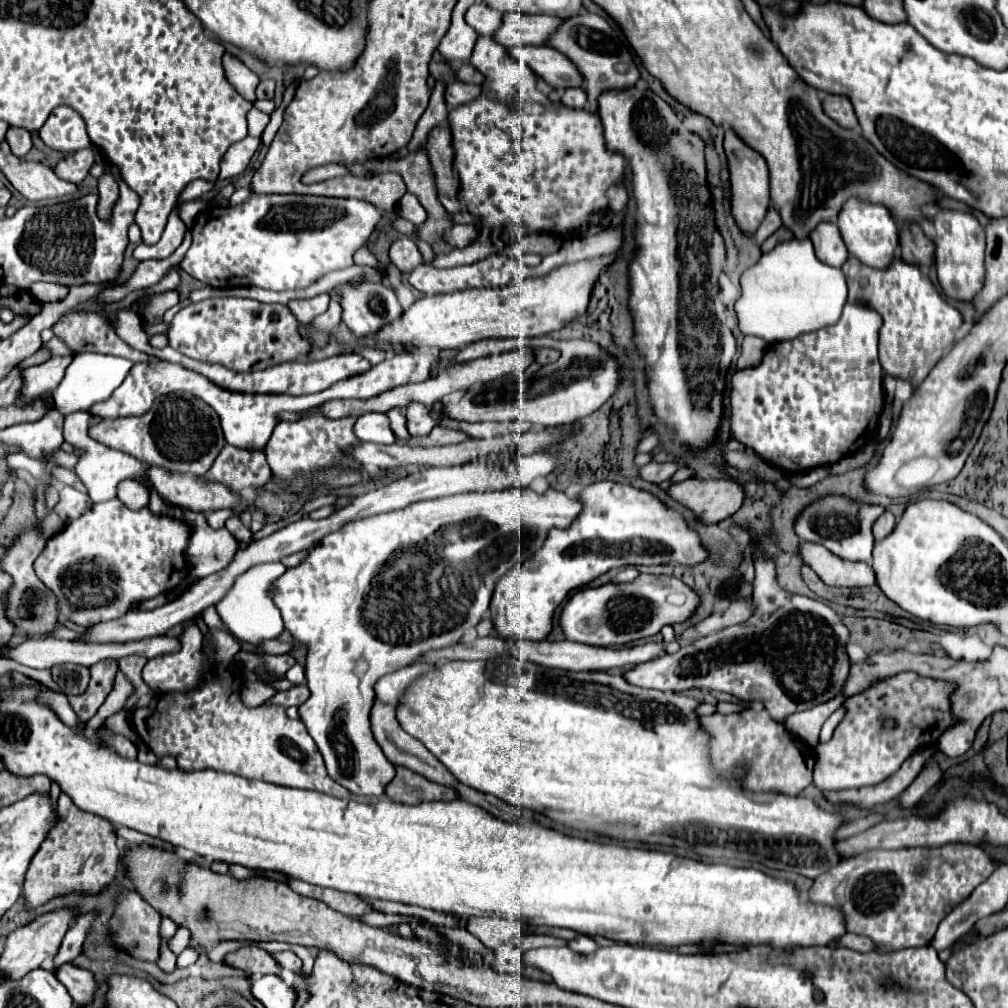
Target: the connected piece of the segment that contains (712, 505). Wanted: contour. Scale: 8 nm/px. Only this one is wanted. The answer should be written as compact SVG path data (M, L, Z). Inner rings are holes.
M695 480L673 484L669 496L689 508L703 524L715 524L739 510L743 504L743 490L727 480Z

